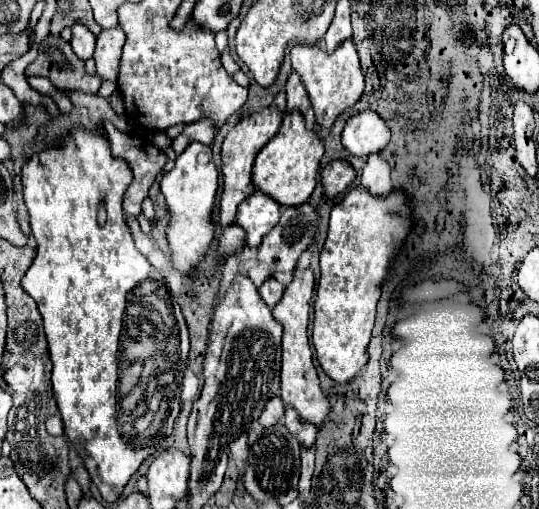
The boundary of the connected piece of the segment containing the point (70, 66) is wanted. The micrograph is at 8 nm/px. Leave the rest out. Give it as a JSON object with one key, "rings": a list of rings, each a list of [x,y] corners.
{"rings":[[[47,34],[47,38],[39,44],[39,54],[29,64],[25,74],[45,76],[57,90],[79,90],[97,94],[101,86],[99,76],[89,76],[85,72],[85,64],[75,56],[71,44],[55,34]]]}

